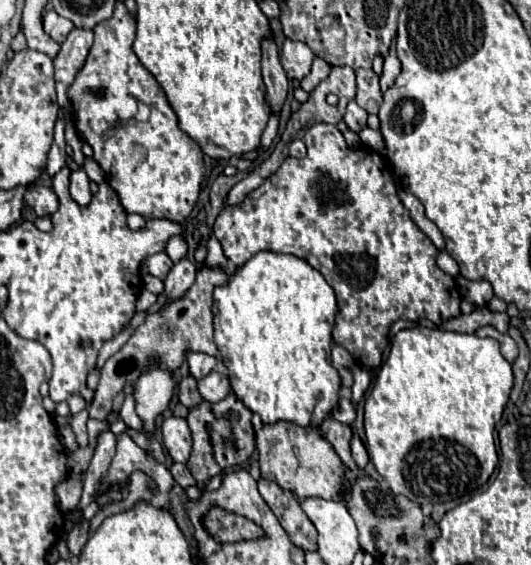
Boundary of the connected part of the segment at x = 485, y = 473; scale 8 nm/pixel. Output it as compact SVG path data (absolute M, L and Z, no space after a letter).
M410 327L410 329L398 331L392 339L390 355L388 355L386 363L380 367L380 373L374 381L370 397L366 399L366 405L364 405L366 449L370 455L370 461L374 463L376 471L388 481L390 489L396 495L406 495L412 503L418 503L418 505L432 503L434 505L434 503L444 503L444 501L468 499L490 479L492 471L496 469L498 453L496 453L496 445L494 445L494 427L496 427L496 421L500 421L500 417L502 417L502 411L504 411L504 405L508 401L512 383L514 383L512 367L502 357L500 345L496 339L490 339L490 337L480 339L480 337L468 335L468 333L454 333L454 331L440 331L440 329L426 329L426 327Z

